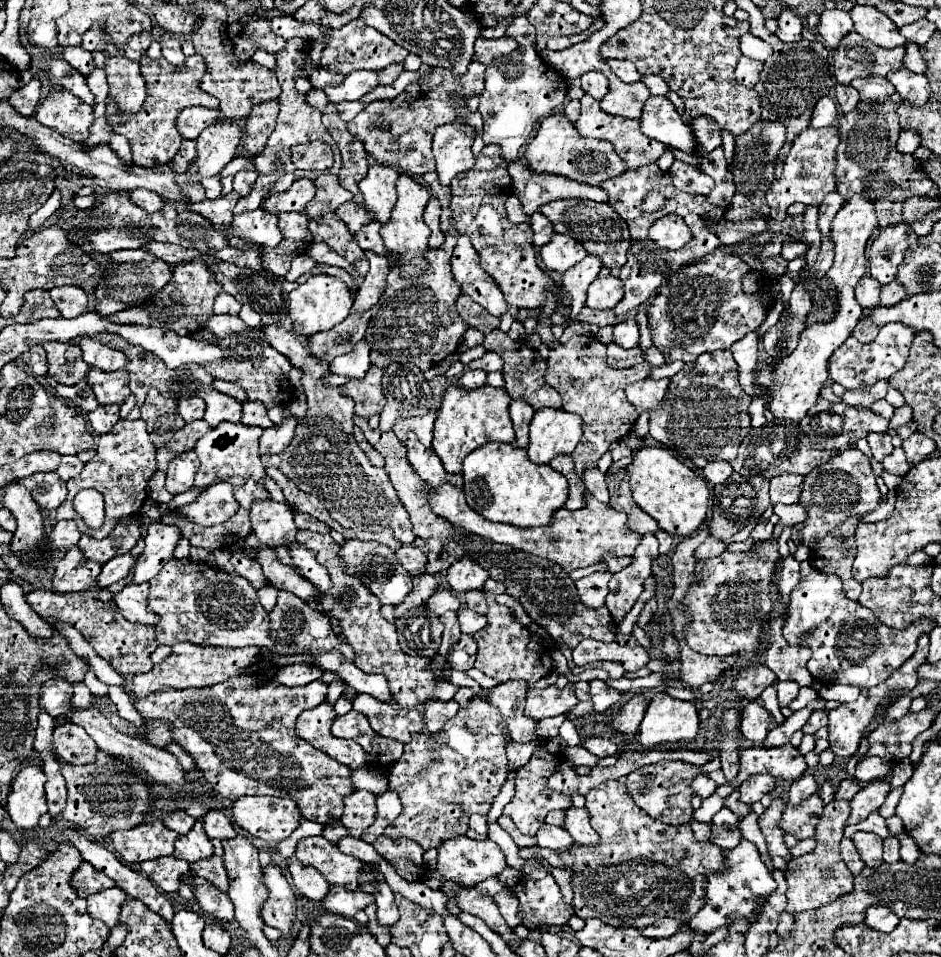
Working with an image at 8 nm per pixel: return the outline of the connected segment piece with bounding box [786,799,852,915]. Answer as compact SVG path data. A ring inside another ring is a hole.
M836 799L830 801L824 807L822 819L818 821L818 827L814 833L814 839L816 839L814 851L788 861L788 867L786 867L786 881L788 881L786 911L790 915L798 915L802 911L828 905L828 903L836 901L840 895L846 895L848 891L852 891L852 873L850 873L850 869L846 869L846 863L842 863L842 857L840 857L840 839L844 835L848 815L850 815L848 801L836 801Z

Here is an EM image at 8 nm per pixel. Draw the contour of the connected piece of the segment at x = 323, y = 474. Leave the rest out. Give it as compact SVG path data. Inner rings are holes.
M290 321L262 327L262 331L268 343L302 371L300 383L308 397L308 411L300 421L304 427L296 427L294 439L286 451L278 455L262 455L262 465L280 467L280 471L292 479L300 491L316 495L344 529L378 533L384 527L392 527L394 537L400 543L410 545L416 535L412 533L408 511L398 499L386 471L374 467L354 441L354 401L348 395L342 395L340 387L322 383L322 379L330 375L330 361L318 361L310 351L310 337L292 331Z

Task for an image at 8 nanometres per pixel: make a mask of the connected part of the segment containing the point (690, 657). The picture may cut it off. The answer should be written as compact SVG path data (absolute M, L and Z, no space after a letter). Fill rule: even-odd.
M680 645L680 647L682 647L682 681L688 683L692 689L698 689L706 681L716 683L738 661L737 655L724 659L706 657L692 651L688 645Z

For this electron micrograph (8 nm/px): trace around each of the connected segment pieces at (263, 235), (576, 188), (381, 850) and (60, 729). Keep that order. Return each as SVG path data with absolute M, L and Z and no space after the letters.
M262 209L246 211L240 215L234 215L230 233L250 239L252 243L262 245L262 247L276 247L282 241L282 233L276 223L278 219Z
M522 159L508 163L508 173L512 177L512 187L518 193L518 199L522 201L528 217L536 213L538 207L542 207L544 203L552 199L578 197L578 199L592 199L592 201L608 203L608 195L606 191L602 191L602 187L574 183L572 179L566 179L564 175L558 177L558 175L534 173L526 167Z
M380 835L374 841L374 849L384 859L393 859L391 864L396 872L407 881L415 881L425 876L428 868L423 861L424 849L406 837L392 839L386 835Z
M62 723L54 729L54 749L62 761L72 765L86 765L96 757L96 743L74 723Z

